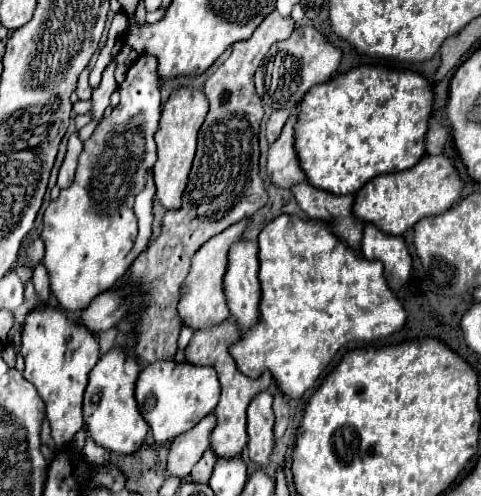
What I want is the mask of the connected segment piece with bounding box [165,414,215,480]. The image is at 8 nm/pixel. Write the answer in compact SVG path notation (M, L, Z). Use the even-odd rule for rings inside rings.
M205 416L197 428L191 428L191 432L185 432L183 436L177 436L171 442L169 456L167 456L167 478L179 478L185 480L191 474L191 468L199 462L203 452L209 448L209 434L215 426L215 416Z

